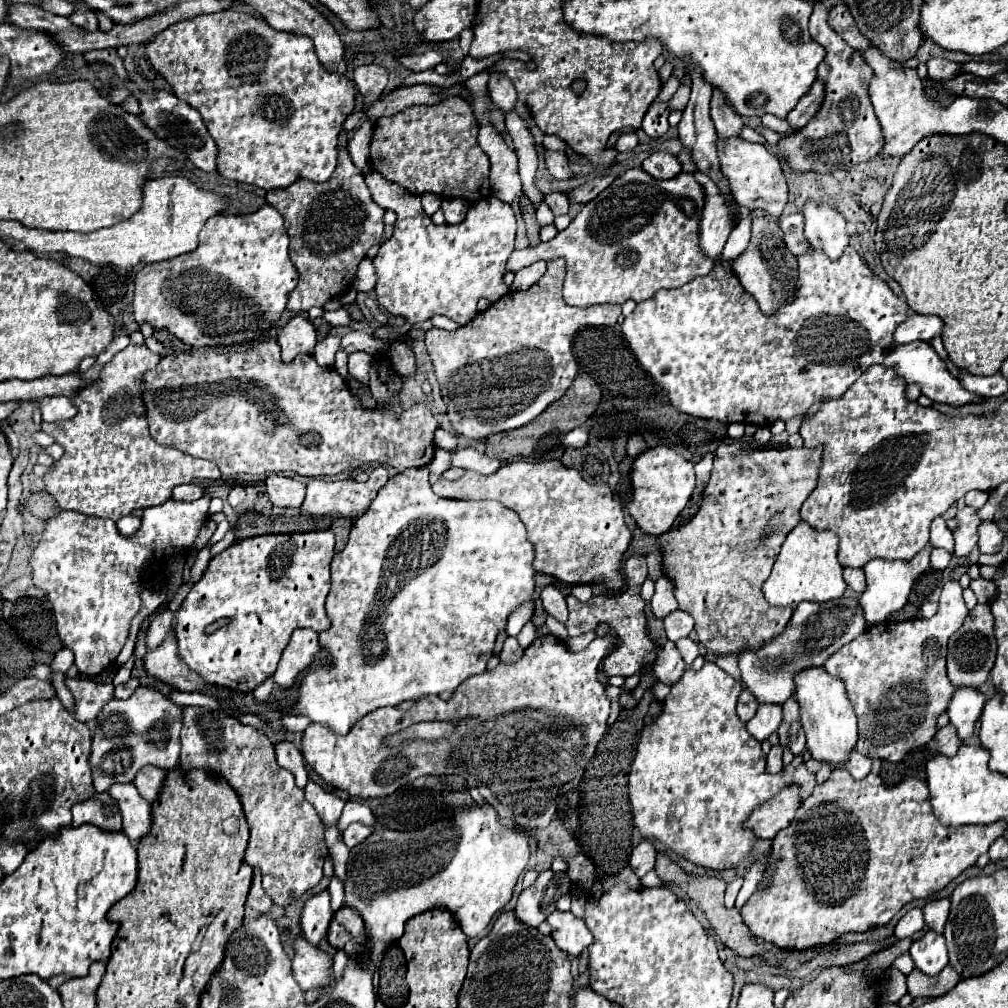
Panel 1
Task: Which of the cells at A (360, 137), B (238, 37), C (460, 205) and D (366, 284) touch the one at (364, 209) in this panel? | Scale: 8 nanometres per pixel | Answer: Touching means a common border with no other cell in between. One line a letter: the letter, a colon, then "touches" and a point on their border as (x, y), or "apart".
A: touches (352, 160)
B: touches (311, 179)
C: apart
D: touches (356, 269)

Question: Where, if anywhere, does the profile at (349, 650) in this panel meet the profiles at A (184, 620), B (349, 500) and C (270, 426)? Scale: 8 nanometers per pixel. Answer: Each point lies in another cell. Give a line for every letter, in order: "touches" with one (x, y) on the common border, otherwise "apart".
A: touches (328, 594)
B: touches (374, 498)
C: touches (411, 468)

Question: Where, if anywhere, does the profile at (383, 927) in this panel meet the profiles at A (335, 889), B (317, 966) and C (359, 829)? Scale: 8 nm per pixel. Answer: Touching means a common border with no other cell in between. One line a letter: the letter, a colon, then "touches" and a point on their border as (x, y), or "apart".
A: touches (343, 893)
B: apart
C: touches (364, 840)

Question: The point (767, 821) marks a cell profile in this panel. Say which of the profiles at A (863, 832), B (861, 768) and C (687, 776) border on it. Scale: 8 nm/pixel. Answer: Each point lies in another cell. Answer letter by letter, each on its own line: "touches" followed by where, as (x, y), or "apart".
A: touches (789, 823)
B: apart
C: touches (754, 809)

